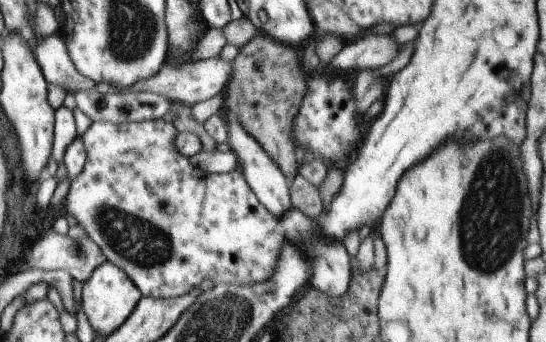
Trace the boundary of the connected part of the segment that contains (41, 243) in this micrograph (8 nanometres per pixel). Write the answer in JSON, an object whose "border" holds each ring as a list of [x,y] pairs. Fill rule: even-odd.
{"border":[[[50,230],[29,248],[29,254],[25,256],[25,268],[21,271],[29,269],[39,269],[41,271],[63,269],[67,270],[73,279],[85,283],[91,277],[95,268],[105,262],[106,259],[101,248],[89,236],[81,238],[81,240],[73,240],[67,235],[56,234]]]}

